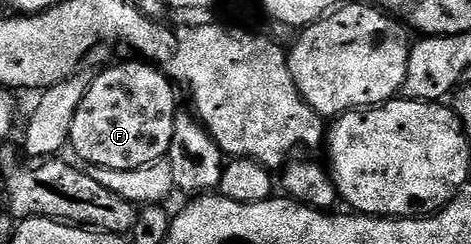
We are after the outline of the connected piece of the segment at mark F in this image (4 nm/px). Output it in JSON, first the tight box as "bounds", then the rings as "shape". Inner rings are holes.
{"bounds":[69,62,179,171],"shape":[[[136,62],[109,67],[102,75],[94,74],[83,101],[79,101],[79,109],[75,109],[69,147],[90,168],[130,171],[160,164],[168,156],[179,110],[178,88],[161,68]]]}

